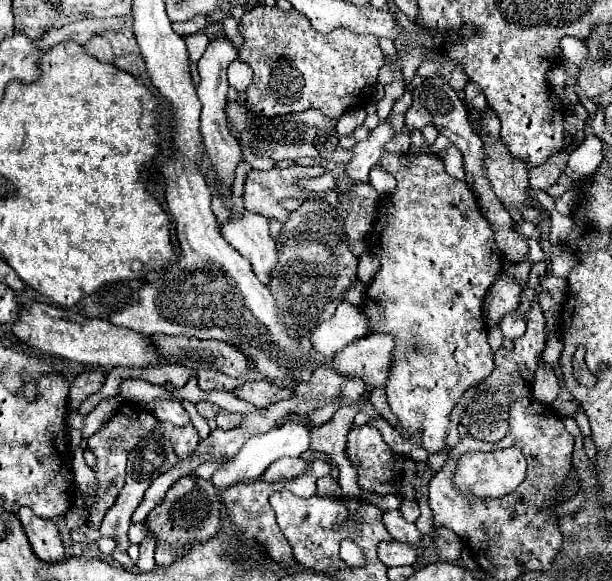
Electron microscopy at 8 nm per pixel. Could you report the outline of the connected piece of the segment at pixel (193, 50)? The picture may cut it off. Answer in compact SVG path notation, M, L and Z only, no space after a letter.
M198 31L196 35L190 35L190 37L186 37L184 39L186 41L186 47L188 47L188 53L190 53L190 61L192 63L198 63L200 61L200 57L202 57L202 53L206 51L206 47L208 47L208 37L206 37L206 33L204 31Z

